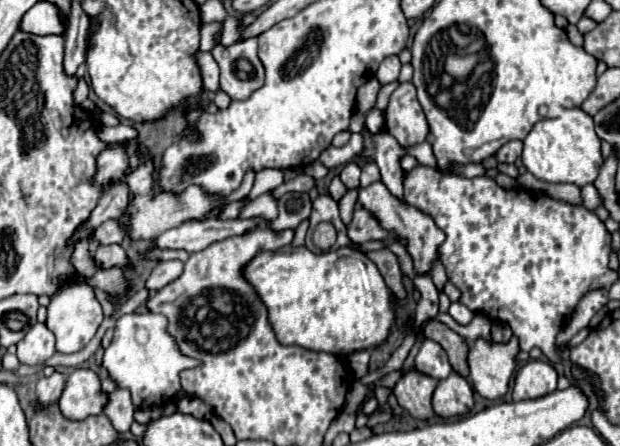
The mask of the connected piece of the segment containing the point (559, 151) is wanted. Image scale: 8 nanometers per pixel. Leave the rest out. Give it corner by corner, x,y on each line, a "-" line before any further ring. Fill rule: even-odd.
566,109
556,119
538,121
524,139
522,163
536,179
546,183
574,183
578,187
594,183
604,159
592,117
582,109

